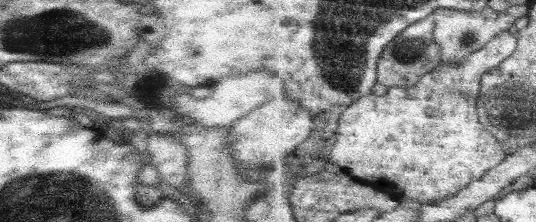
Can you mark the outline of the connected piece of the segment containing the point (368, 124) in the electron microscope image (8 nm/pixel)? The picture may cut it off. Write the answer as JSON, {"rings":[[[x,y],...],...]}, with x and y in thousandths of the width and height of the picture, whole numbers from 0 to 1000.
{"rings":[[[944,135],[940,158],[933,153],[924,180],[918,180],[918,194],[907,203],[899,230],[892,230],[884,239],[884,248],[866,261],[866,284],[862,284],[862,293],[832,293],[819,302],[810,324],[795,333],[780,383],[765,396],[729,396],[720,432],[707,432],[696,414],[688,432],[672,441],[672,455],[664,455],[662,468],[646,482],[642,514],[638,514],[634,541],[634,604],[631,604],[631,622],[625,622],[623,640],[618,644],[623,649],[623,658],[619,658],[619,703],[614,703],[616,734],[623,730],[627,752],[638,752],[647,784],[662,797],[674,820],[685,820],[705,856],[731,874],[735,892],[769,910],[776,923],[810,923],[834,892],[858,874],[864,856],[877,842],[877,829],[901,806],[910,779],[922,766],[922,757],[933,748],[946,716],[946,703],[951,698],[946,694],[946,667],[938,662],[938,644],[931,617],[924,613],[922,595],[910,590],[905,568],[896,559],[897,545],[896,523],[892,523],[892,486],[896,477],[899,360],[905,356],[910,324],[922,324],[961,248],[966,216],[966,162],[959,162],[959,153],[951,153],[951,144]]]}

